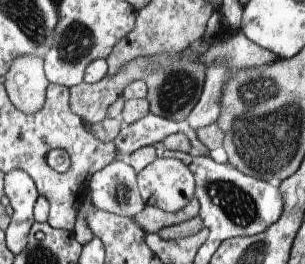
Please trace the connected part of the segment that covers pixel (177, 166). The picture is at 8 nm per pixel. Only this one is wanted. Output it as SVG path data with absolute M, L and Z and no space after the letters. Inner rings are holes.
M157 157L137 173L137 182L146 205L168 213L180 211L196 197L196 175L176 158Z

